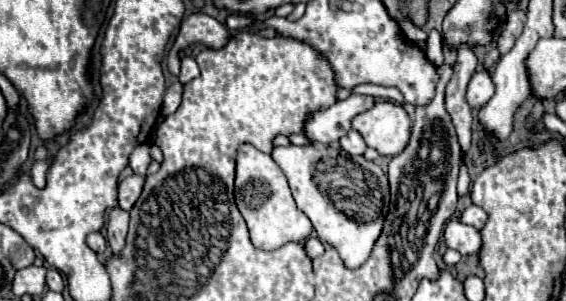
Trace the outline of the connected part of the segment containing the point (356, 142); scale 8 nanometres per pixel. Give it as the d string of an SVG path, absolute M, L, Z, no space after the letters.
M349 131L345 137L341 137L341 149L347 151L349 155L363 155L367 145L357 131Z

